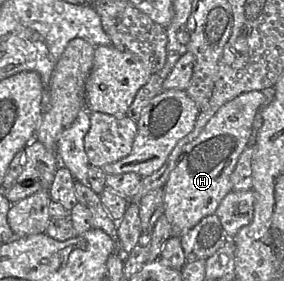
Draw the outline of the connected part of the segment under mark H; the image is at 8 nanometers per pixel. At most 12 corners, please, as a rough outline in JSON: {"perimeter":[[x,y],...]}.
{"perimeter":[[265,96],[226,102],[181,151],[164,186],[180,236],[232,191]]}

